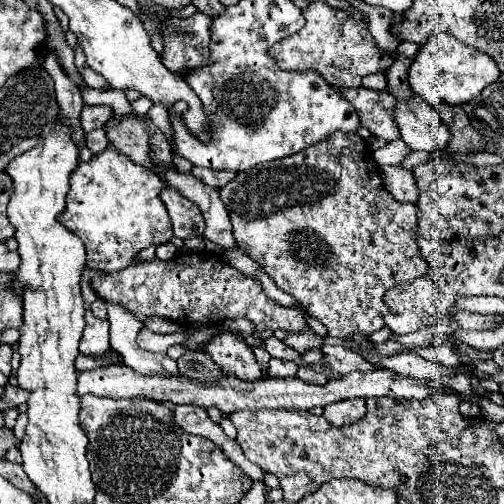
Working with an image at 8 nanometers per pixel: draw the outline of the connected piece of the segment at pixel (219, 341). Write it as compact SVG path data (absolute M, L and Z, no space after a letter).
M221 332L213 336L203 350L225 376L233 376L249 382L259 380L263 376L251 346L247 346L245 340L235 334Z

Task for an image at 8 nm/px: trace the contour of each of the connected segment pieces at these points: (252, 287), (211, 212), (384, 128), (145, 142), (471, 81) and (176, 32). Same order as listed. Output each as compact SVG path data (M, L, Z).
M177 254L171 260L153 258L149 262L137 262L121 272L93 276L93 290L101 300L125 306L139 322L159 316L175 320L177 324L217 324L225 318L247 318L257 326L257 332L263 330L285 330L289 334L301 332L307 328L305 316L297 308L285 308L275 300L267 298L261 284L241 270L219 262L211 254Z
M167 170L165 172L167 182L179 190L183 196L187 196L191 202L195 202L205 218L205 232L203 238L225 248L231 250L235 248L235 238L231 232L231 220L229 214L223 206L223 202L219 200L219 190L211 188L207 184L203 184L201 180L197 180L191 174L181 174L177 170Z
M347 88L343 90L343 96L355 106L361 122L371 130L373 136L385 138L387 142L399 140L399 130L393 120L393 106L395 98L393 94L381 90L369 90L369 88Z
M135 116L125 118L123 122L119 122L115 126L115 118L107 124L107 138L109 144L129 156L133 162L151 168L151 160L149 160L149 132L147 126L143 122L139 122Z
M435 34L421 46L409 68L409 86L411 90L427 100L429 104L451 104L459 106L473 100L485 86L499 80L499 68L495 60L483 52L471 52L471 48L451 34Z
M195 12L189 18L165 18L163 20L163 52L161 52L161 62L175 74L183 74L187 68L199 68L209 62L209 24L211 16Z

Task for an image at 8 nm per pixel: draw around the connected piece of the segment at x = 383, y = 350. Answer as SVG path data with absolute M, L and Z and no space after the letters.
M385 340L385 342L380 344L372 343L374 350L377 350L379 354L383 354L383 356L393 356L393 354L397 354L397 352L401 352L401 344L399 342L395 342L395 340Z

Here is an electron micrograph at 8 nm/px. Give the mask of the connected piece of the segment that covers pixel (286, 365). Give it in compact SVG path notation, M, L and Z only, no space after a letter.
M271 358L271 362L269 362L269 372L271 372L271 376L275 376L275 378L295 378L295 374L297 374L297 364Z

